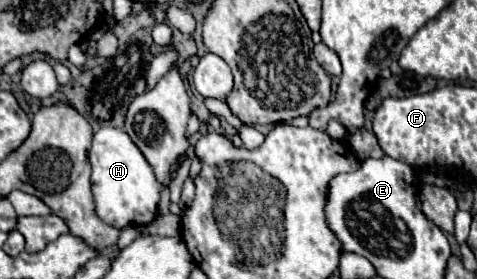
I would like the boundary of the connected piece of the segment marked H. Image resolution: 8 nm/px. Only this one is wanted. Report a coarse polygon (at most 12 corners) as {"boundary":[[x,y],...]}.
{"boundary":[[124,130],[92,138],[96,216],[150,224],[160,184]]}

